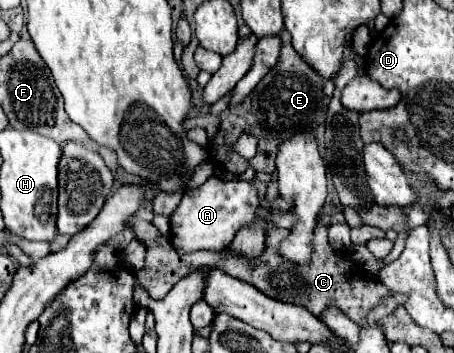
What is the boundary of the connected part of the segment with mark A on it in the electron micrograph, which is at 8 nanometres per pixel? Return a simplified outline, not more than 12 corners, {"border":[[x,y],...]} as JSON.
{"border":[[210,176],[170,216],[178,254],[224,250],[258,188]]}

